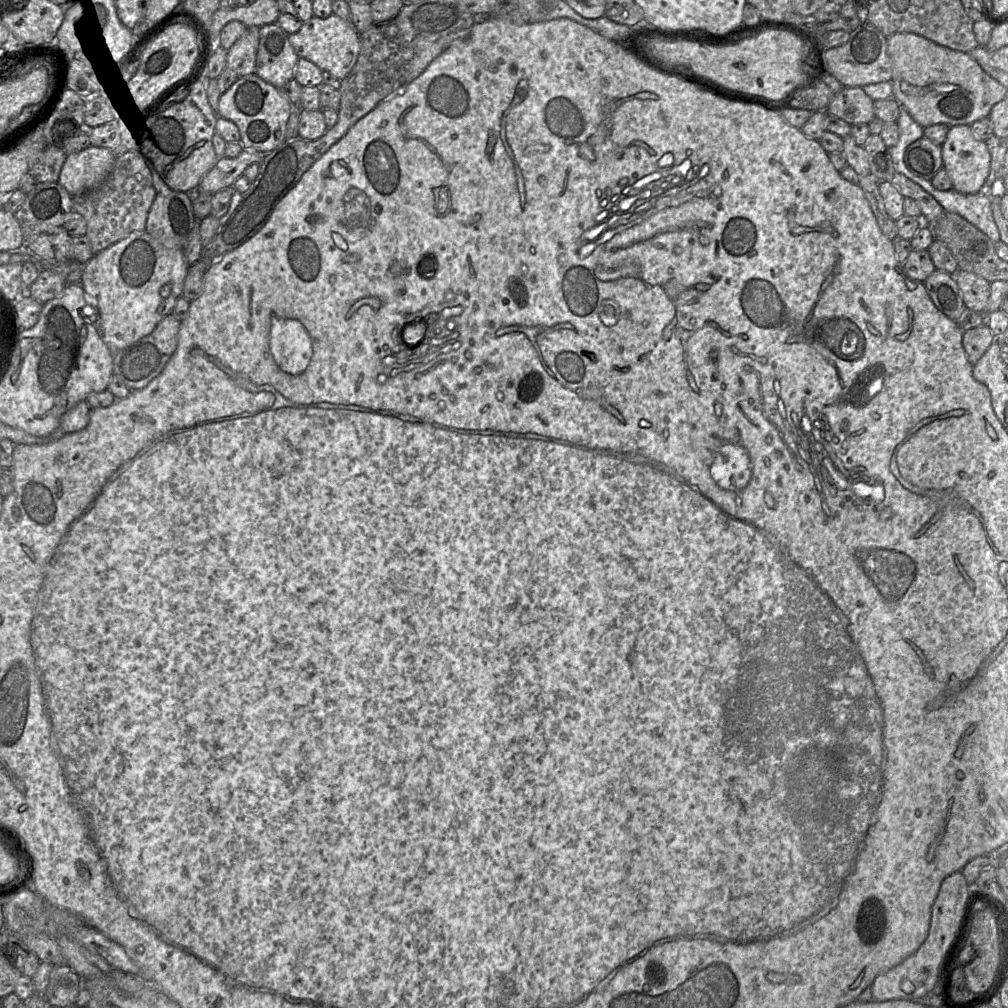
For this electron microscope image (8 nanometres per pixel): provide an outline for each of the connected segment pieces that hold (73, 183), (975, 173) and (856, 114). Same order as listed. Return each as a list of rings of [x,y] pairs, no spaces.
[[[90,145],[66,156],[58,183],[71,196],[95,190],[110,175],[114,161],[115,155],[111,150]]]
[[[969,125],[949,127],[941,150],[953,190],[975,194],[986,189],[991,155],[986,143],[975,138]]]
[[[844,87],[832,98],[827,112],[850,125],[868,124],[875,117],[873,102],[861,87]]]

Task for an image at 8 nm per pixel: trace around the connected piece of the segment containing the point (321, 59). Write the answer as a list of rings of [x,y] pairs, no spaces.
[[[335,14],[327,18],[313,16],[296,33],[289,34],[289,41],[299,58],[305,58],[322,71],[328,71],[338,80],[343,80],[357,62],[360,51],[360,34],[350,22]]]

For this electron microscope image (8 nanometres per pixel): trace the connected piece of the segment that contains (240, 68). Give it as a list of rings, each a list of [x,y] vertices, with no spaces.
[[[248,27],[240,39],[227,51],[227,68],[235,71],[239,77],[254,74],[258,44],[259,27]]]

